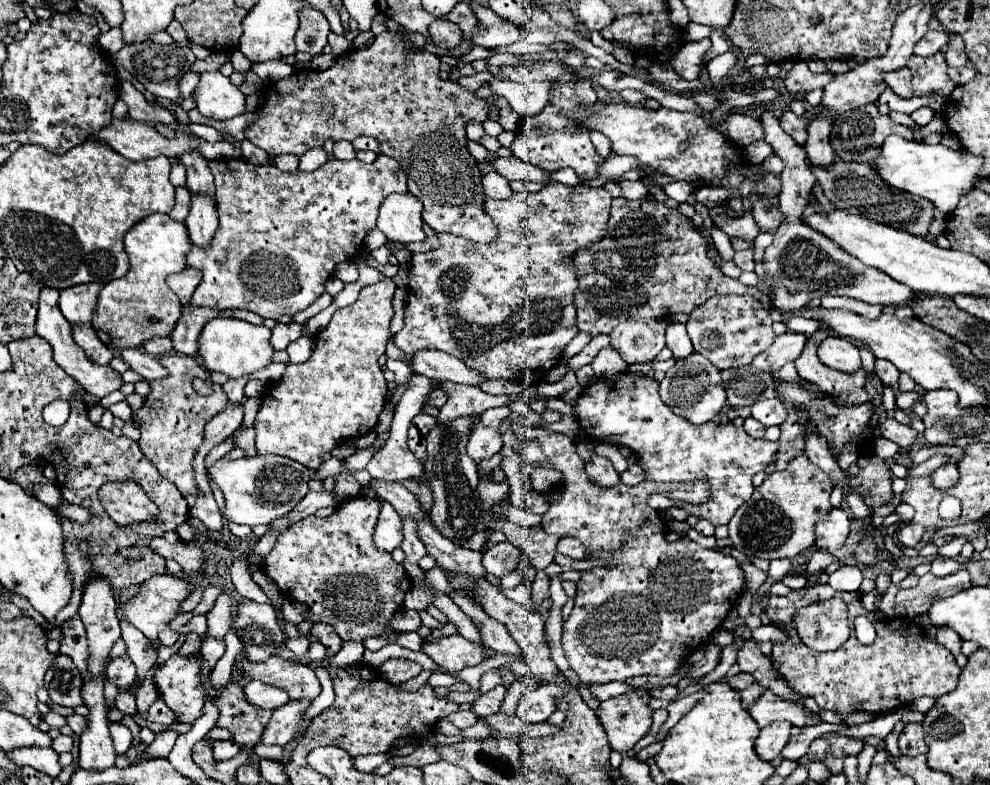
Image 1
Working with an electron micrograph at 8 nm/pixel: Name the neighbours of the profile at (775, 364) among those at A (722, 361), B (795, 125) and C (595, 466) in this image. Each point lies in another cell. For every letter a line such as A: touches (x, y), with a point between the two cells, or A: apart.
A: touches (763, 351)
B: apart
C: apart

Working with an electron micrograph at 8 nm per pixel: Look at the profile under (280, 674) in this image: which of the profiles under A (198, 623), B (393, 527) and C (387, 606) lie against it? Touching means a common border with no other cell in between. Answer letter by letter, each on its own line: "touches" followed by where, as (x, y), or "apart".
A: apart
B: apart
C: apart

